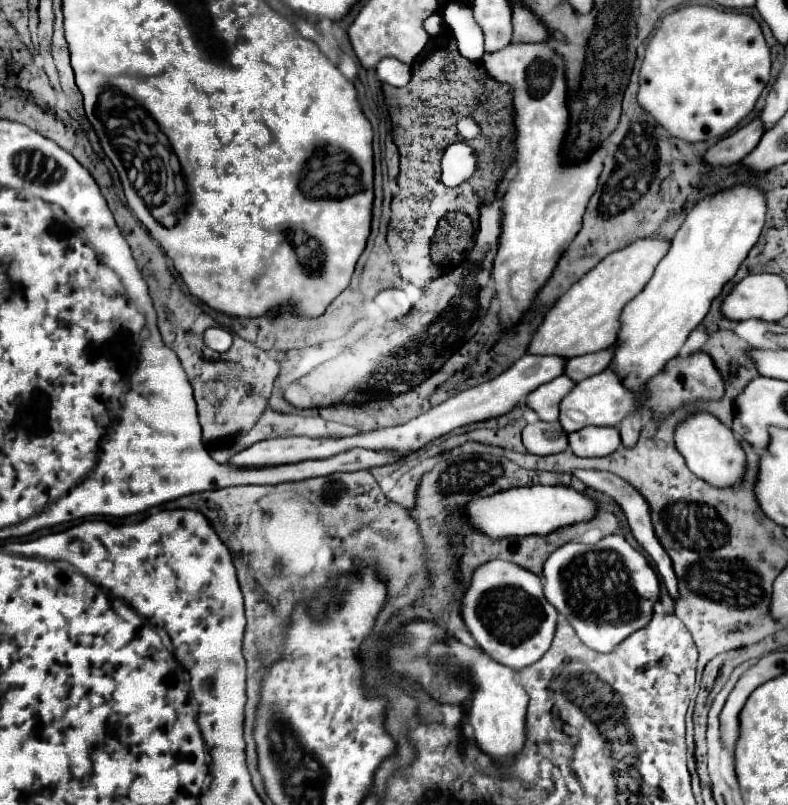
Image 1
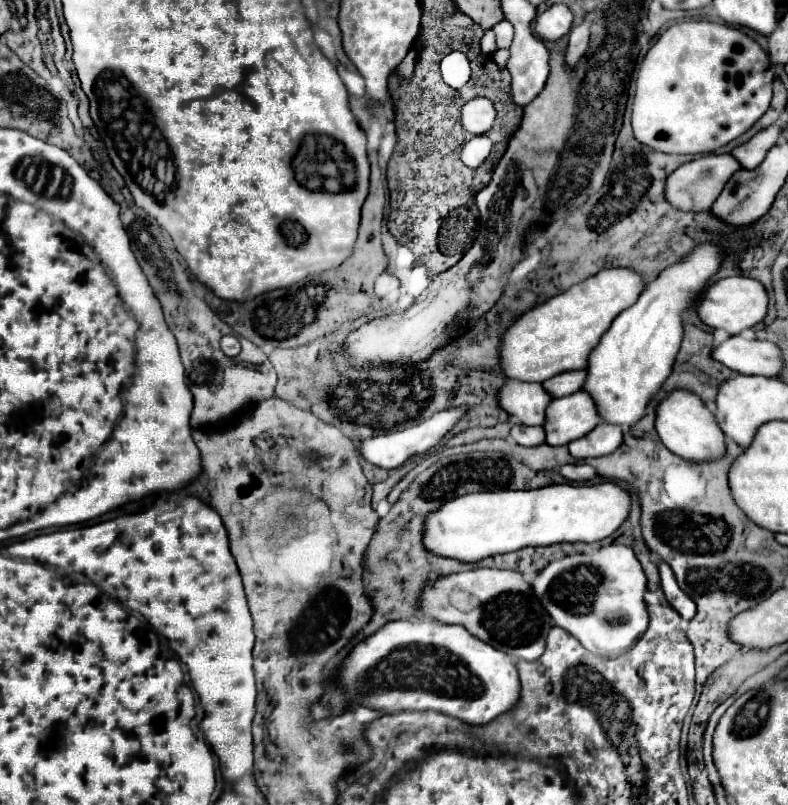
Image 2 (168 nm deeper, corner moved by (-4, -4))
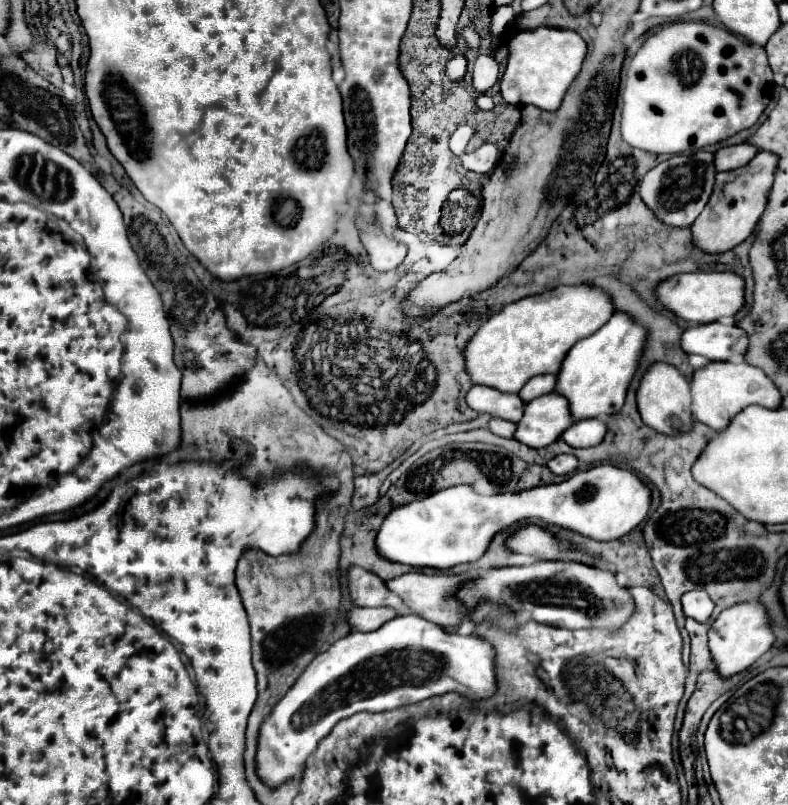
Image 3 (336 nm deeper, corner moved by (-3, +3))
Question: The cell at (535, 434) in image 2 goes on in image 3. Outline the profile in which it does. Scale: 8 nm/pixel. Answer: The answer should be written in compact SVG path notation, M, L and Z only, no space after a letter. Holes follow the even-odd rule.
M491 419L489 421L489 431L493 431L499 437L513 437L515 427L517 427L517 423L511 423L511 421L505 421L505 419Z

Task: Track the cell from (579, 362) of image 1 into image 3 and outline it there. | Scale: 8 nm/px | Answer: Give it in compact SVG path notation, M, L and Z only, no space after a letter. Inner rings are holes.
M555 375L533 377L533 379L519 391L519 395L521 395L521 399L523 399L525 403L529 403L529 401L535 399L535 397L541 397L541 395L547 395L547 393L555 391L555 383L557 383Z

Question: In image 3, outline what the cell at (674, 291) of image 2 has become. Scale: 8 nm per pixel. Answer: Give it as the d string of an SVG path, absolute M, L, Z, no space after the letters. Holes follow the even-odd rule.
M615 311L613 317L591 337L585 337L577 341L559 371L559 383L555 391L565 395L571 405L571 415L581 419L599 417L605 419L613 413L619 413L625 405L625 397L629 391L629 385L641 365L643 351L647 345L647 331L635 323L635 319L627 319L623 311Z

